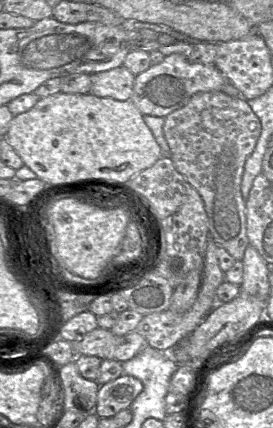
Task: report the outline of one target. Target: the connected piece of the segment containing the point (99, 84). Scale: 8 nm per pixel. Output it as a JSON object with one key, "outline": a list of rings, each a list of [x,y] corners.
{"outline":[[[123,66],[91,75],[90,94],[118,101],[130,100],[136,75]]]}

